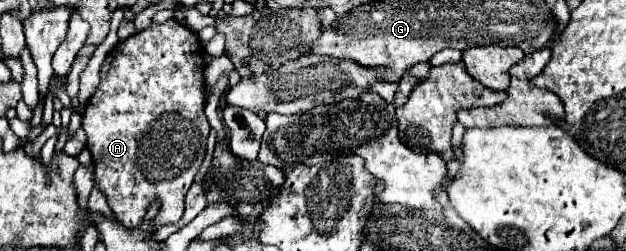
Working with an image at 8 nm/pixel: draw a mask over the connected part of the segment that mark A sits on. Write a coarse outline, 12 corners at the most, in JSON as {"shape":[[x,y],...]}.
{"shape":[[177,19],[121,41],[83,111],[117,221],[179,223],[211,125]]}

